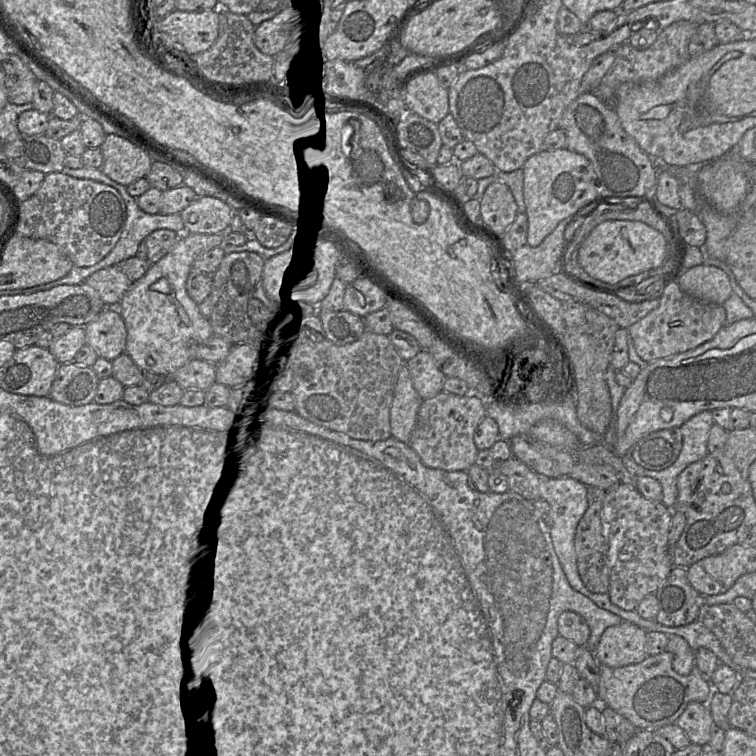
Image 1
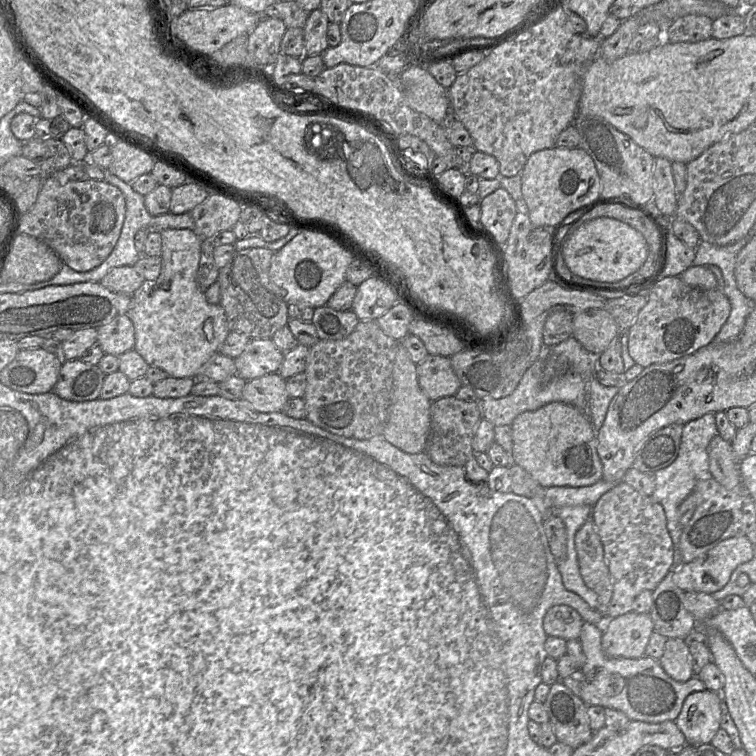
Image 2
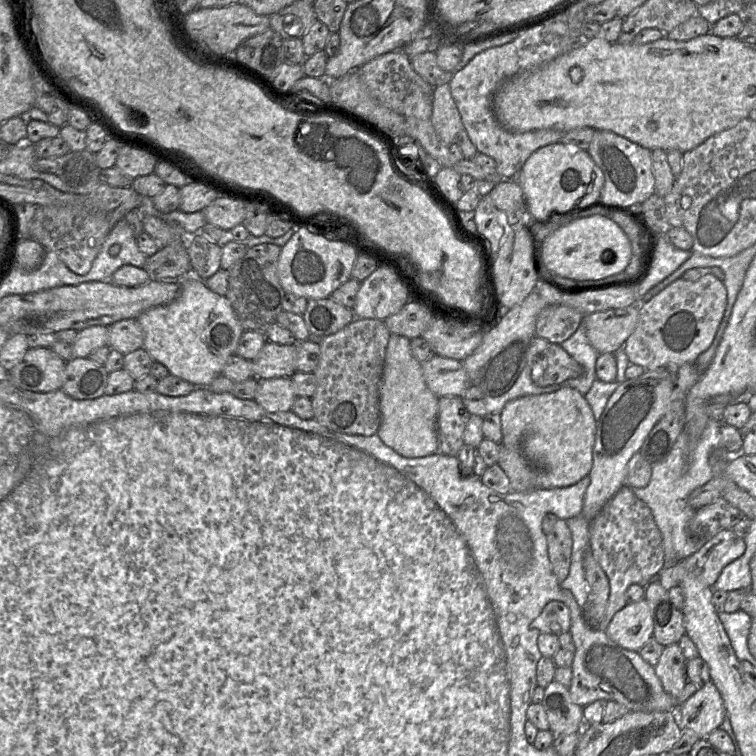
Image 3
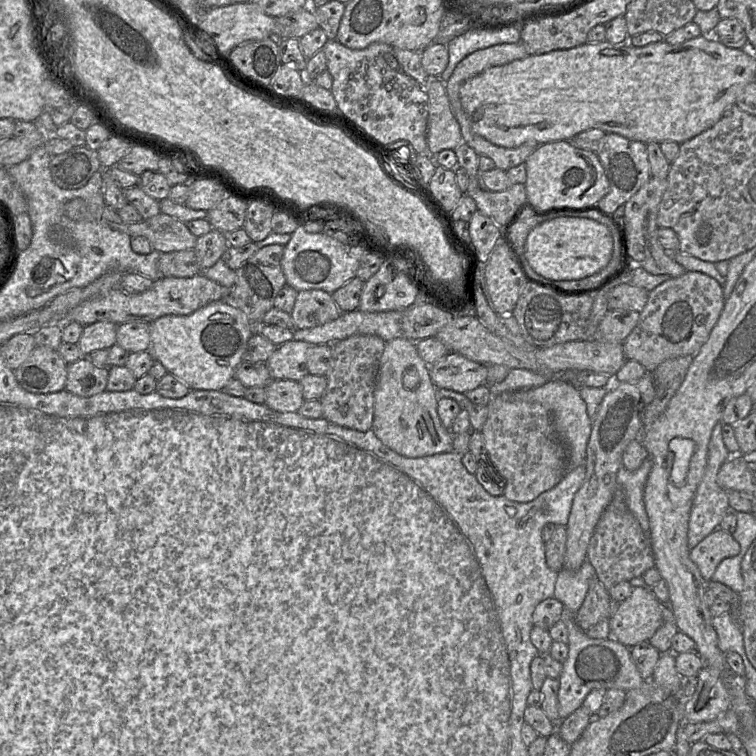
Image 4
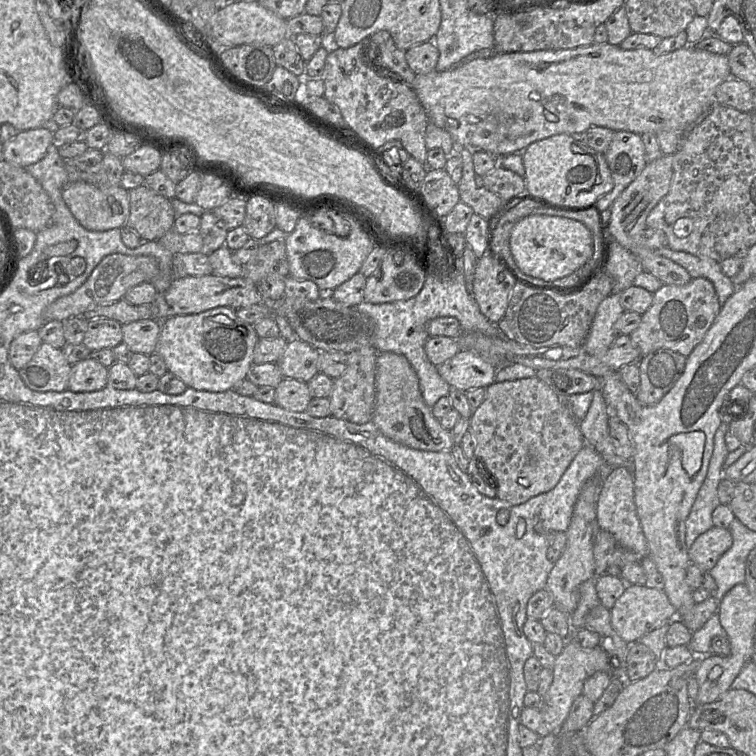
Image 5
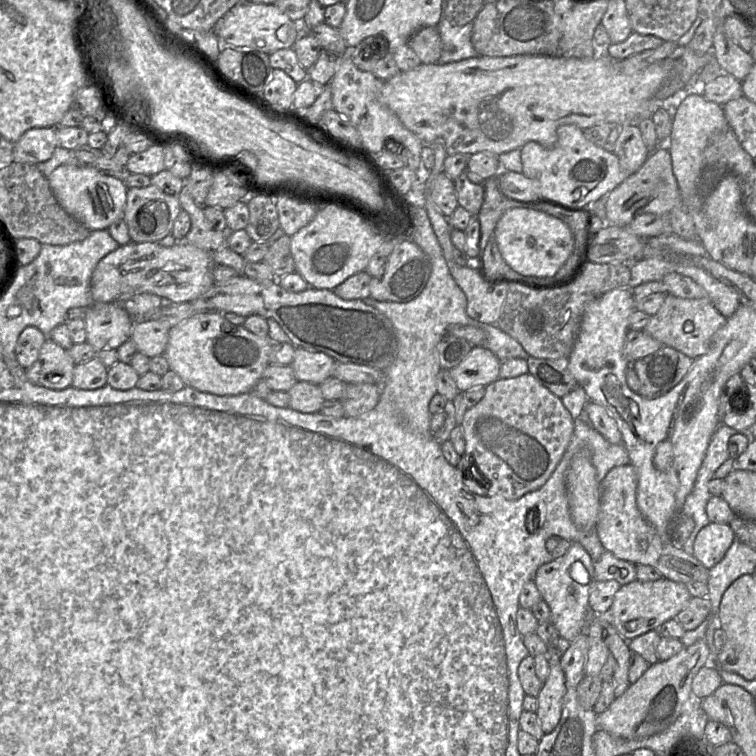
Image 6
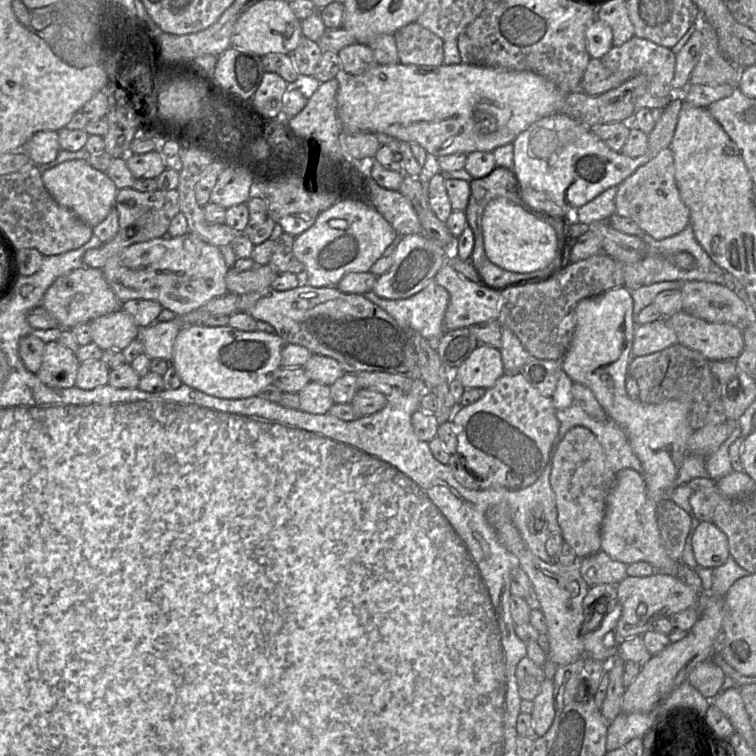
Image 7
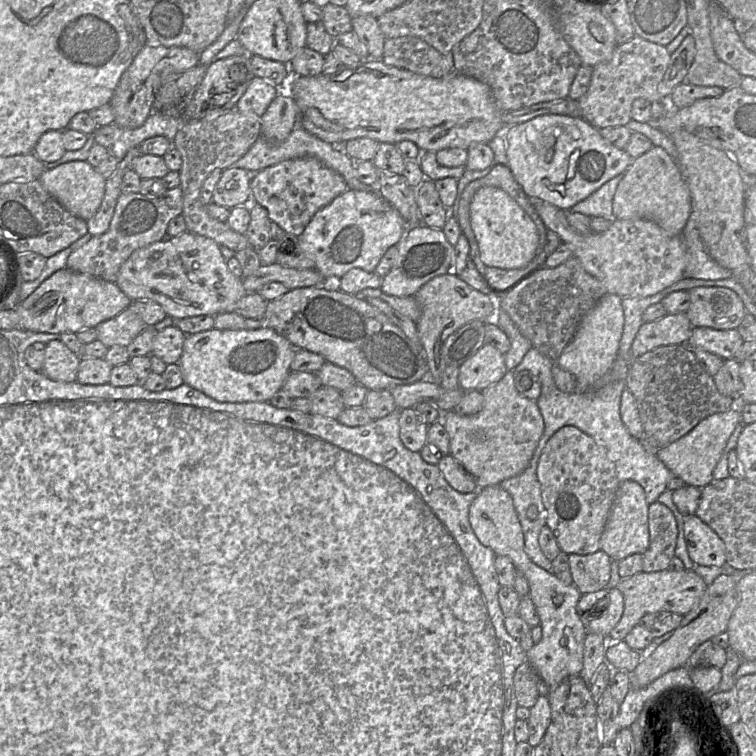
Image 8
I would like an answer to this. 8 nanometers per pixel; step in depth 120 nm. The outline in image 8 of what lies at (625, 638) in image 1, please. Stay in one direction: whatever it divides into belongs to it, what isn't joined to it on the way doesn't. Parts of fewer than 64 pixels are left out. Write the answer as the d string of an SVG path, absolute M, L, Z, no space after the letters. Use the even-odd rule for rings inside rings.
M666 569L658 572L639 572L621 579L616 586L624 598L623 614L608 635L608 641L622 641L646 613L673 612L687 614L699 601L707 585L694 569L675 571Z

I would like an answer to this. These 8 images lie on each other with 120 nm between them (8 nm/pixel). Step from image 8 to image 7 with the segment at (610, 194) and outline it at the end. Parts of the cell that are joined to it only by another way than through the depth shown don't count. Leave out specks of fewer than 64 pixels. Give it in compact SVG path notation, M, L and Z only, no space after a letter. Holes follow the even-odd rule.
M613 186L600 193L593 200L573 212L571 221L591 224L596 221L607 221L615 212L615 197L618 186Z

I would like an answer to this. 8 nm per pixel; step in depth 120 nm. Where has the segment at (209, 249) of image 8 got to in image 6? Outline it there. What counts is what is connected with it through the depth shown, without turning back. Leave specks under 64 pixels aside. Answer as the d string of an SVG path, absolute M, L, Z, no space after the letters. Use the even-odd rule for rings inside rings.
M176 241L172 246L162 246L157 242L133 243L118 247L102 258L97 264L91 278L91 295L93 303L123 304L128 299L142 293L160 296L164 302L183 303L194 301L209 290L214 284L212 253L191 245L185 241Z

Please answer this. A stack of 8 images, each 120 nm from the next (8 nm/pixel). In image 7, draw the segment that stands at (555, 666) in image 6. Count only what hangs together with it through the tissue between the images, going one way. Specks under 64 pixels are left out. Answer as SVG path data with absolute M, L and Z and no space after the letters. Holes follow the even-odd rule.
M544 679L541 683L540 690L533 699L531 716L536 735L543 736L549 730L555 717L553 679Z

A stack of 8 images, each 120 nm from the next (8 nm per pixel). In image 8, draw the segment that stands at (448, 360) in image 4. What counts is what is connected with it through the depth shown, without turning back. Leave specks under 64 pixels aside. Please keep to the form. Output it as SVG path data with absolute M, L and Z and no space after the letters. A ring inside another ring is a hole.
M484 344L459 366L459 387L464 391L482 391L500 381L507 372L505 354L491 344Z

